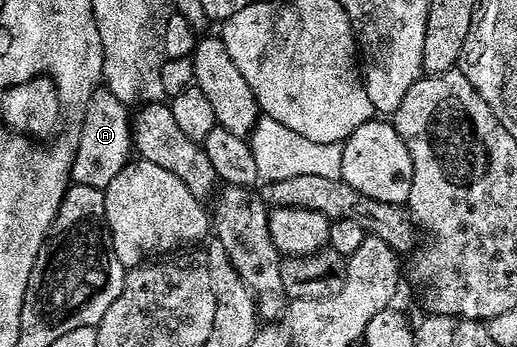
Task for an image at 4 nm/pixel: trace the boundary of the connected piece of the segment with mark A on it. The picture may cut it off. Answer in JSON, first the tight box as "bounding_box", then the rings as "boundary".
{"bounding_box":[71,87,133,188],"boundary":[[[106,87],[97,88],[90,98],[90,106],[86,106],[86,118],[82,118],[82,134],[78,138],[78,150],[74,154],[71,183],[108,188],[110,182],[114,182],[118,170],[130,163],[133,152],[129,105],[116,98]]]}

